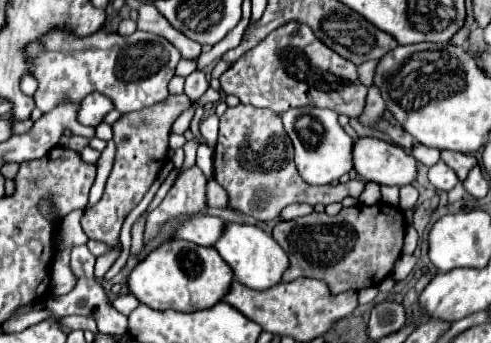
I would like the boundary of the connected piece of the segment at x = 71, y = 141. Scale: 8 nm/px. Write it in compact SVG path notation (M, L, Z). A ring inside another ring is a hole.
M63 136L63 140L59 142L59 146L65 146L65 148L71 148L71 150L77 150L81 152L85 146L89 146L89 138L79 138L79 136Z

